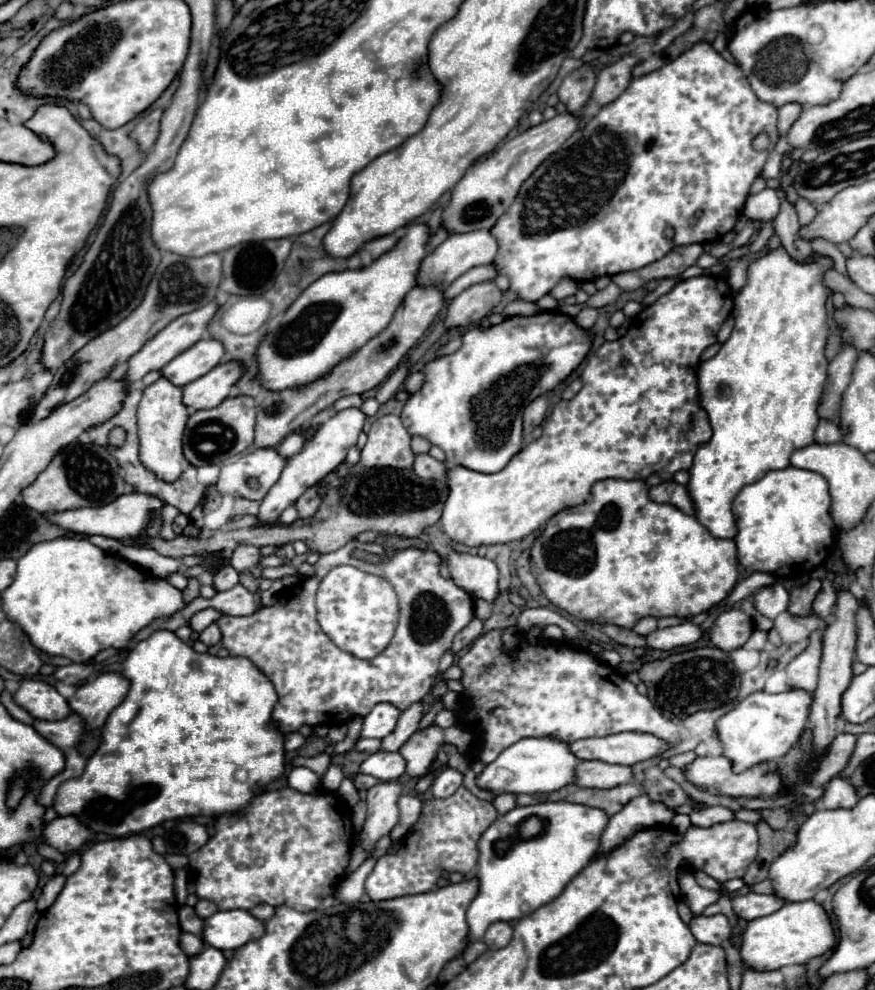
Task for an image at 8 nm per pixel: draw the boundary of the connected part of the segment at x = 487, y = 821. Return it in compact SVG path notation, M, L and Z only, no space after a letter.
M461 787L455 795L447 799L425 801L421 819L405 835L405 845L401 845L397 855L383 855L371 875L365 881L365 891L373 901L395 899L403 895L415 895L431 891L442 872L460 872L473 875L479 859L479 837L483 831L499 817L489 801L477 799L471 791Z

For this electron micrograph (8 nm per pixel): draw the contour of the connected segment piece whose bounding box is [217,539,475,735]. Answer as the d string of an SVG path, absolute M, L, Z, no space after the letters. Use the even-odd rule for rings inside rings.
M357 539L349 541L345 547L321 555L321 559L313 565L315 567L315 575L307 577L305 581L291 585L287 589L283 589L275 601L275 605L271 607L261 607L259 611L255 611L253 615L247 617L229 617L223 615L217 625L223 633L223 647L233 655L233 657L247 657L255 663L257 669L261 669L271 683L275 685L275 691L279 695L279 703L275 705L273 711L273 719L277 721L279 729L289 735L293 731L297 731L301 725L325 725L325 727L339 727L343 725L347 719L359 715L365 717L367 713L371 713L371 709L377 703L393 703L395 707L399 707L401 711L405 711L407 707L411 707L413 703L419 703L433 687L435 677L439 675L439 659L445 655L445 651L451 647L453 637L467 627L473 621L473 597L457 587L451 579L443 579L439 575L439 565L441 559L435 551L431 549L399 549L393 551L387 559L383 557L385 549L377 543L361 543ZM367 555L379 557L381 561L377 563L369 563ZM339 565L353 565L361 571L379 575L383 579L387 579L397 597L399 597L399 625L397 631L391 639L391 643L387 645L387 649L383 653L379 653L373 659L357 659L347 651L341 651L319 627L317 623L317 611L315 611L315 595L319 589L321 579ZM435 593L443 593L443 597L435 599Z

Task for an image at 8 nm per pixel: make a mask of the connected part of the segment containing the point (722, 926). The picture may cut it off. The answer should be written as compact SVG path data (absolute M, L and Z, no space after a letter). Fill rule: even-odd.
M697 915L691 921L689 929L693 931L697 941L709 945L725 945L731 937L731 925L725 915L713 915L713 917Z

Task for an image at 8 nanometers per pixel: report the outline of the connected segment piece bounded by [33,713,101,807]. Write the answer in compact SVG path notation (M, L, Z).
M73 713L71 717L67 717L67 719L63 719L63 721L35 721L33 727L35 727L35 731L41 733L47 741L51 741L53 745L57 745L57 747L63 751L65 759L67 759L65 771L63 771L61 775L53 777L53 779L41 789L39 803L43 806L50 807L53 805L53 800L55 799L55 795L57 795L59 785L63 785L63 783L69 781L69 779L77 779L77 777L83 775L87 761L91 759L91 755L93 755L93 753L99 749L99 745L101 745L101 729L89 731L87 725L85 725L85 721L83 721L83 717L79 717L77 713Z

